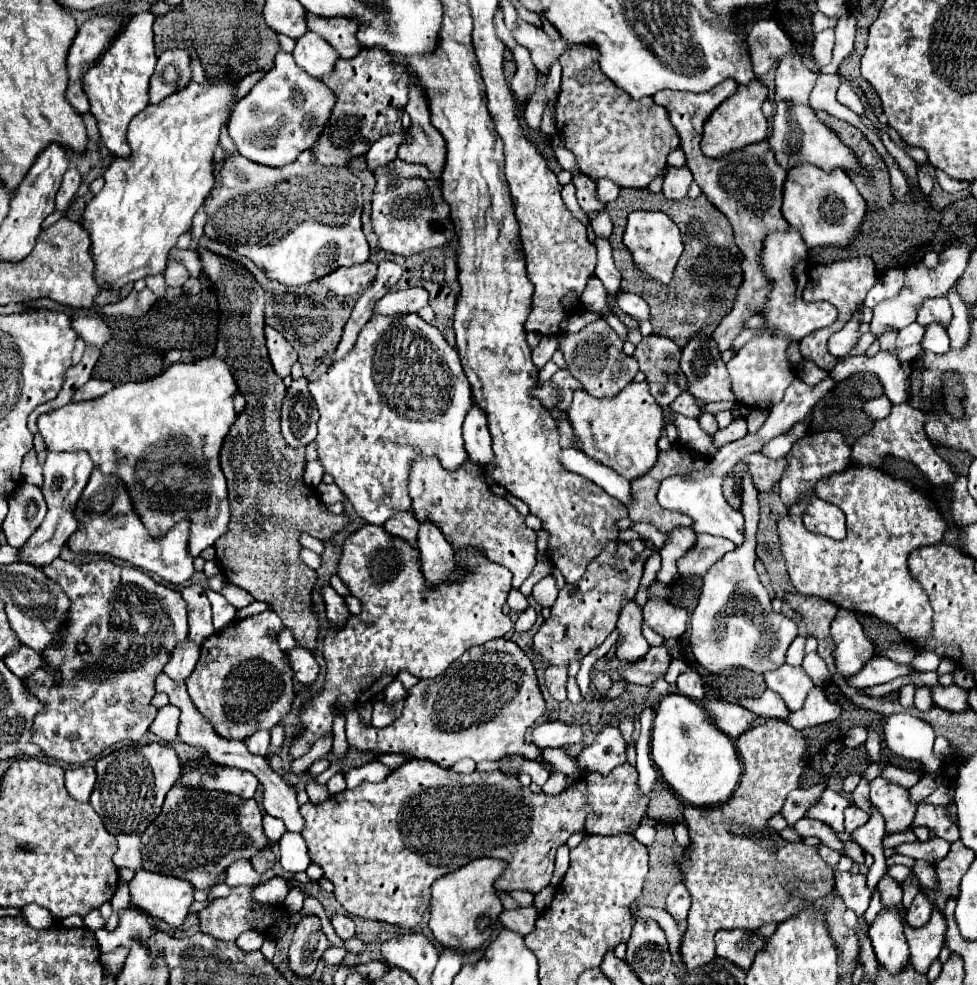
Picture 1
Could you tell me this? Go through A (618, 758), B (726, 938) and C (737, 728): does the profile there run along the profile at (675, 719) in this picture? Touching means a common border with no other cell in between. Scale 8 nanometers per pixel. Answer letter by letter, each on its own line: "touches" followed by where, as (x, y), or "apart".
A: apart
B: apart
C: touches (714, 723)

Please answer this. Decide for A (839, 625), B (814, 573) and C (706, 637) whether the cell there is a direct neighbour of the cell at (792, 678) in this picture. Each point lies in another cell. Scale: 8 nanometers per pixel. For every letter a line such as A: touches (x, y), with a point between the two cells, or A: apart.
A: apart
B: apart
C: touches (773, 669)

